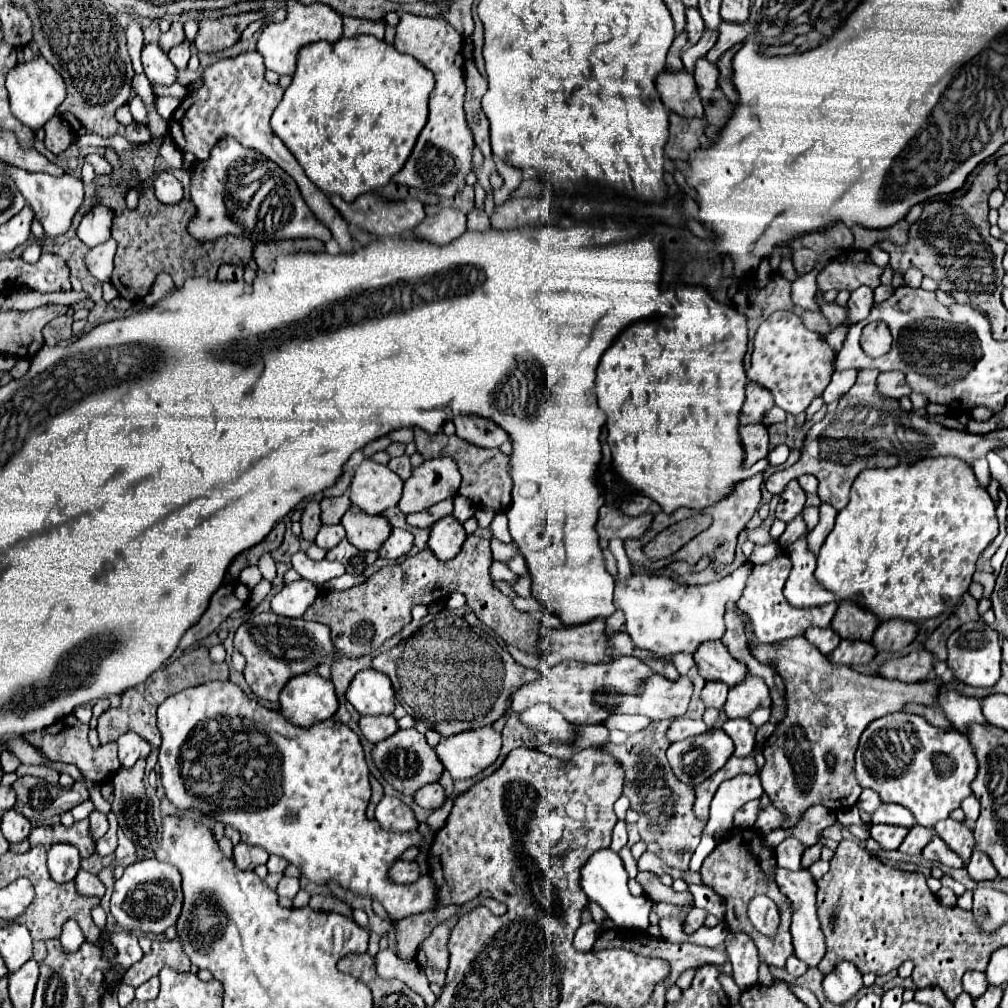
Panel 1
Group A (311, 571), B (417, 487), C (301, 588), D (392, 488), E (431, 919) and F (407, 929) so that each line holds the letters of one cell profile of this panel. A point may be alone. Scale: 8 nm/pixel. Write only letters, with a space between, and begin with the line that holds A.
A
B
C
D
E F

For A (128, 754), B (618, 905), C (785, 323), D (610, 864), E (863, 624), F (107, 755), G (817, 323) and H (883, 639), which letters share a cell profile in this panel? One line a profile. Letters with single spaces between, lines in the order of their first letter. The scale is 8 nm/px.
A
B D
C
E
F
G
H

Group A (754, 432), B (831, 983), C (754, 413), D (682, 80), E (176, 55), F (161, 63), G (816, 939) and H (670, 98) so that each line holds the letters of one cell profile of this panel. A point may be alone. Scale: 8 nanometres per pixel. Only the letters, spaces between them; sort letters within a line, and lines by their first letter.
A
B
C
D H
E
F
G

